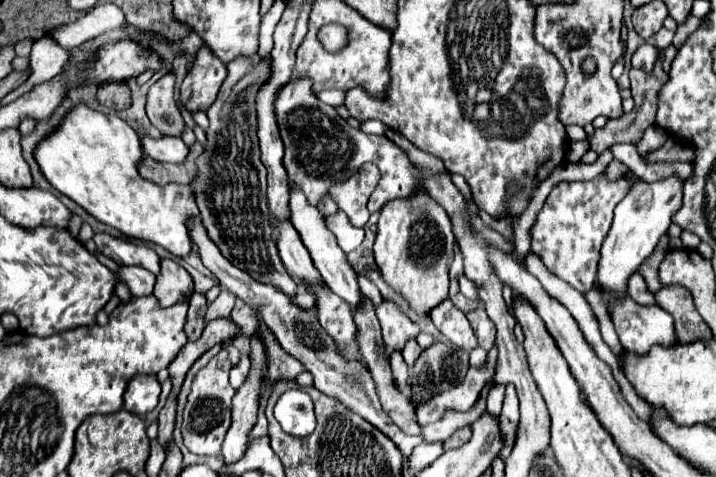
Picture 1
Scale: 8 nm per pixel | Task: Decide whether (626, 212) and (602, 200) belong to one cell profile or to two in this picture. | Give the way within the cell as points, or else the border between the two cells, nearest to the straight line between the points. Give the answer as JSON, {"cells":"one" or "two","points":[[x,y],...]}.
{"cells":"two","points":[[596,284],[600,250],[607,233],[611,230],[614,210],[629,194],[632,185]]}

